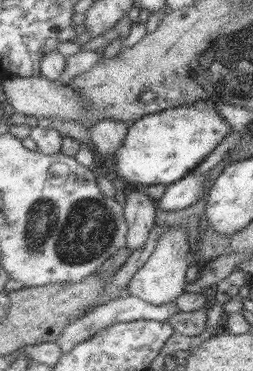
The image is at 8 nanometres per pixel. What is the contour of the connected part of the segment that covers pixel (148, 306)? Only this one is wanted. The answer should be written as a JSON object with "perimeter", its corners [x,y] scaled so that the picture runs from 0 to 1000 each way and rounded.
{"perimeter":[[[494,792],[466,806],[399,817],[395,822],[383,822],[383,827],[336,841],[336,846],[328,846],[328,852],[312,854],[308,860],[281,865],[281,871],[273,871],[273,876],[249,887],[249,898],[225,908],[221,925],[241,941],[241,957],[249,957],[249,951],[273,951],[273,946],[281,946],[281,941],[289,941],[304,925],[328,922],[328,916],[455,871],[510,868],[549,860],[577,865],[652,868],[708,838],[711,836],[696,811],[621,825],[589,814],[573,814],[538,798]]]}

